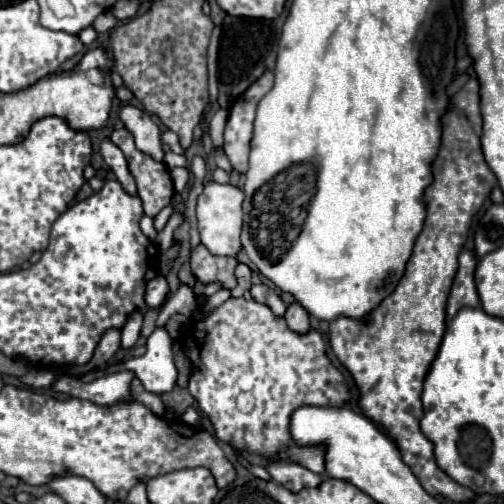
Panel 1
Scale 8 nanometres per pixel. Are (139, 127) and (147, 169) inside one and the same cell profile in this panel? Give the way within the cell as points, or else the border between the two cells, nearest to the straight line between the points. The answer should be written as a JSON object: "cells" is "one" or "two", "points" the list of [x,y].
{"cells":"two","points":[[125,127],[133,135],[135,146],[141,152],[151,156],[157,162],[163,161]]}

